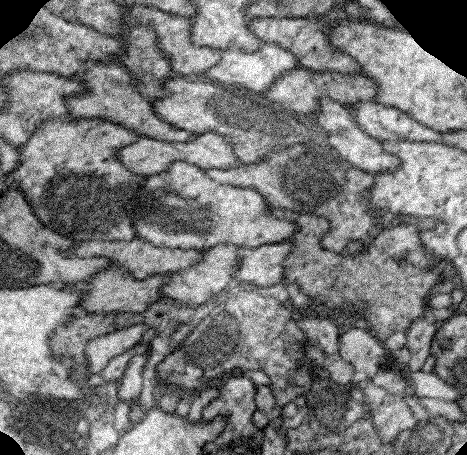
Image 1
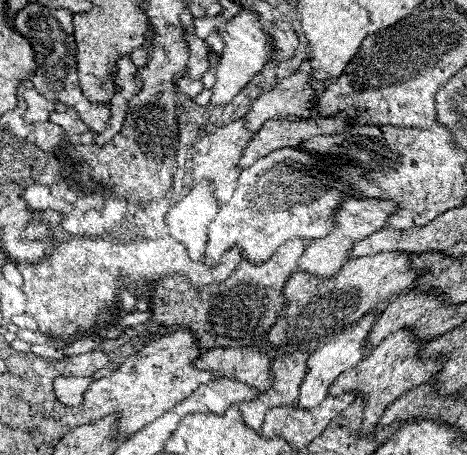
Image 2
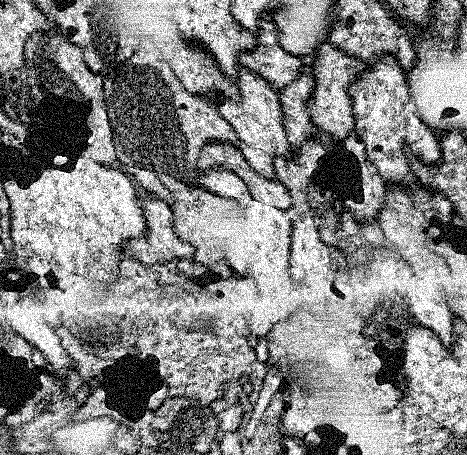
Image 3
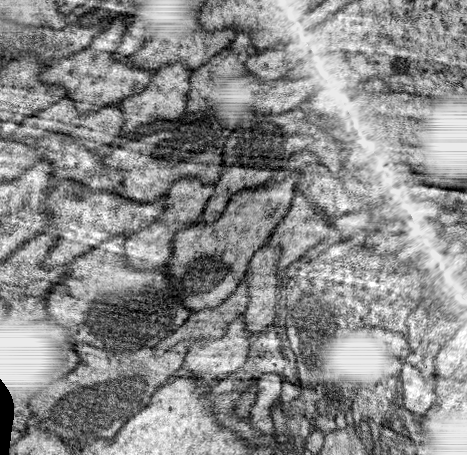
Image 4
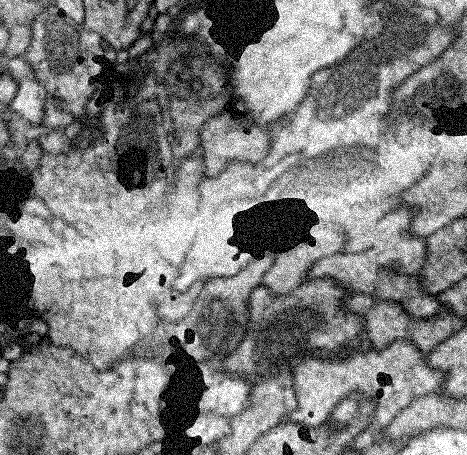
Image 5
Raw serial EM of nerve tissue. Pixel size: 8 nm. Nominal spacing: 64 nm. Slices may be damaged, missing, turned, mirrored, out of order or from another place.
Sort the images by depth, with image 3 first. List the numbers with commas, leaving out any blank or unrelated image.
3, 5, 4, 1, 2

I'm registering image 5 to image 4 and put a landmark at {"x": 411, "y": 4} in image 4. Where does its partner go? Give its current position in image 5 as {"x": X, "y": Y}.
{"x": 72, "y": 440}

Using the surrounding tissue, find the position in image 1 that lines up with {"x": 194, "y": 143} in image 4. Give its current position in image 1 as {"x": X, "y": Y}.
{"x": 268, "y": 124}

